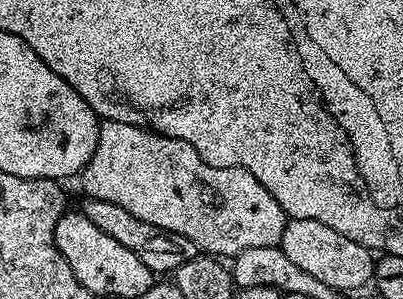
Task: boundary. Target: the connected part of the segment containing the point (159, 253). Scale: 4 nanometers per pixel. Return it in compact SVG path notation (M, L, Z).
M88 197L85 202L85 205L82 206L84 217L90 219L90 223L94 223L94 227L106 231L106 235L110 235L110 239L118 239L118 243L122 243L122 247L134 251L134 255L138 255L138 259L142 259L142 263L146 263L146 267L154 275L175 274L176 269L182 267L184 263L201 256L202 250L196 246L194 239L186 239L186 235L178 235L178 231L166 231L162 227L154 227L154 223L146 223L142 219L130 215L130 211L118 207L118 203L106 203L102 199L93 197Z

